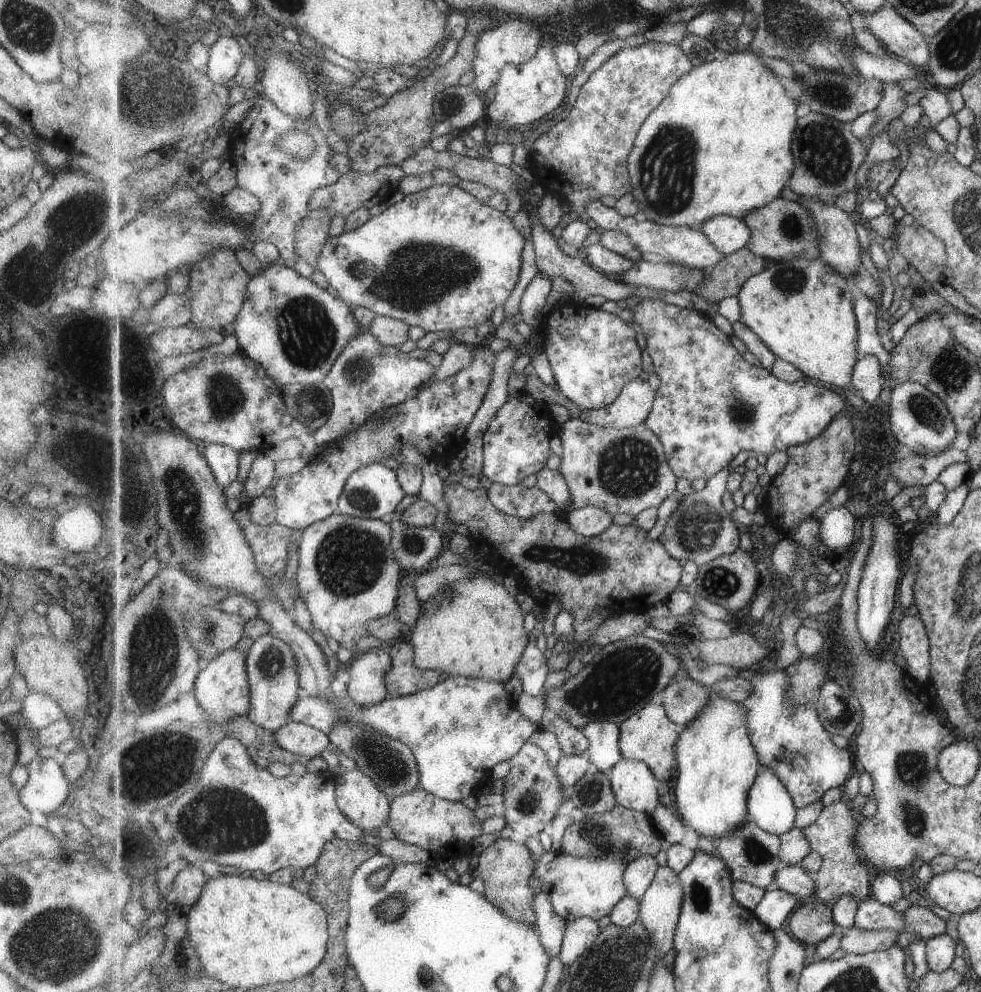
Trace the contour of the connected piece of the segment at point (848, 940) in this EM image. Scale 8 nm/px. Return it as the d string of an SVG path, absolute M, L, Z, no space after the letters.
M853 927L843 934L840 948L844 955L865 955L897 946L897 940L899 940L897 930L875 932Z

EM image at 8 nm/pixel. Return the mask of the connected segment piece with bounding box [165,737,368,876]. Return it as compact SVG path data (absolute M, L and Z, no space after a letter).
M227 738L217 744L207 764L201 772L201 782L185 795L175 800L165 810L167 820L177 828L173 832L172 844L188 864L195 865L204 861L213 861L221 867L232 866L242 874L262 872L272 876L275 872L292 867L305 870L316 866L324 855L325 846L335 839L359 842L368 834L365 828L349 820L337 802L337 778L330 771L290 775L284 778L273 776L269 770L257 766L249 756L245 744L237 738Z

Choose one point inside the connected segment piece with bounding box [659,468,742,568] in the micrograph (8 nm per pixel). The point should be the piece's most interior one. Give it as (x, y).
(699, 530)

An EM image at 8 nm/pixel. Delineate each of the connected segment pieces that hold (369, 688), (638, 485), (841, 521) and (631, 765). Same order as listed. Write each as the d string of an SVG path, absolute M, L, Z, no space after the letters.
M369 649L365 654L359 654L354 657L354 663L348 668L350 681L348 683L348 695L357 706L372 706L385 700L388 693L385 686L385 676L393 668L392 658L389 650Z
M573 418L558 427L558 431L563 448L559 470L573 494L572 510L592 505L611 515L636 517L643 510L661 506L678 491L678 477L668 464L664 445L645 423L619 429Z
M843 506L833 508L818 520L822 547L836 553L847 553L855 542L857 518Z
M624 758L609 773L609 780L618 805L649 816L660 807L661 780L647 762Z

